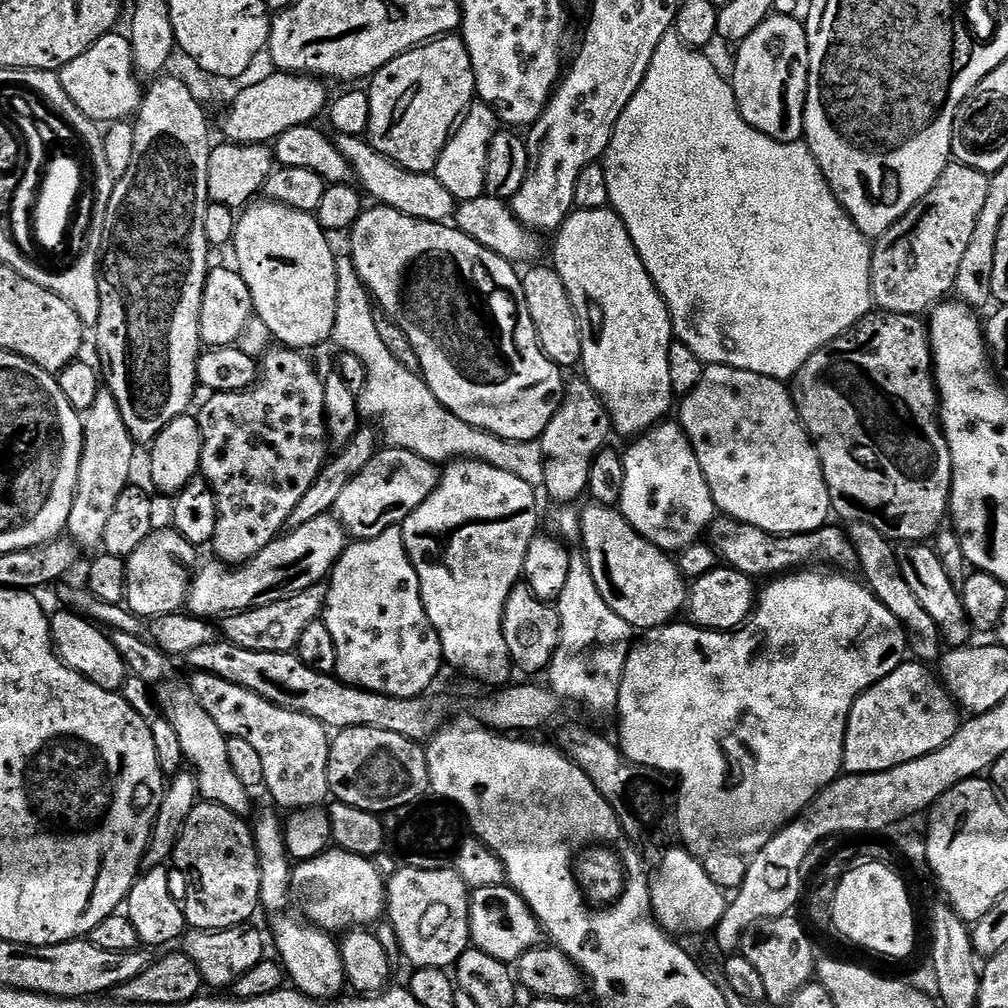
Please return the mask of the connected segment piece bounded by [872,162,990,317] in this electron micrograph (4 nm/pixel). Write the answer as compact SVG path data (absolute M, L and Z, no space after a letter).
M955 162L949 163L948 169L940 175L924 199L875 241L872 250L872 303L884 311L881 313L919 317L924 314L920 312L935 309L947 297L944 295L955 289L958 266L962 266L962 254L966 254L966 246L970 246L978 214L982 214L982 206L986 206L989 183L987 175Z

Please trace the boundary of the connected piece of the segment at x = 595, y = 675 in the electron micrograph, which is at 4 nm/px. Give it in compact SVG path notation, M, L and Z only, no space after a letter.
M576 550L570 555L570 578L566 578L566 586L562 586L558 611L560 637L552 663L546 669L551 691L561 701L581 704L600 716L615 713L626 658L634 643L634 629L618 618L610 606L606 606L602 594L598 594L583 551Z

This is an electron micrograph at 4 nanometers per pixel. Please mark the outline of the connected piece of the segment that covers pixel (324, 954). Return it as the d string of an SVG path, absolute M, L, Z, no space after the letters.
M280 916L273 922L272 936L276 939L277 952L275 955L295 991L311 999L327 1002L331 996L338 995L346 988L344 963L337 941L329 933L321 932L320 929L313 928L299 919L296 920Z

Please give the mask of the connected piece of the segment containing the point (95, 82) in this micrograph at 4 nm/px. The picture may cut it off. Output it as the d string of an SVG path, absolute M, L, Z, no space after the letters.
M116 34L103 36L101 40L91 44L81 56L74 58L74 62L61 68L58 73L62 90L72 103L72 107L89 121L101 120L104 126L135 117L142 99L142 84L141 88L139 84L141 81L134 80L133 73L128 68L129 73L122 65L116 64L116 47L120 42L122 44L121 37L119 40Z

